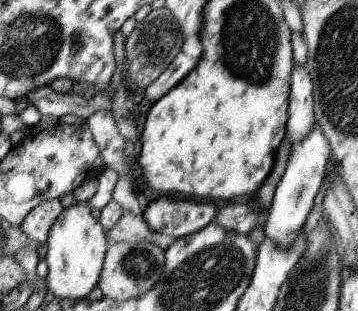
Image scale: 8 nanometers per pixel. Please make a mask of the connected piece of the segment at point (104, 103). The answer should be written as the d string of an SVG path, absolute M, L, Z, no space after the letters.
M45 85L33 89L25 97L25 101L27 101L27 104L35 106L42 115L54 116L60 119L67 115L76 114L86 120L94 110L111 110L114 92L114 89L110 93L97 92L92 101L86 101L79 94L59 94L51 90L50 86Z

